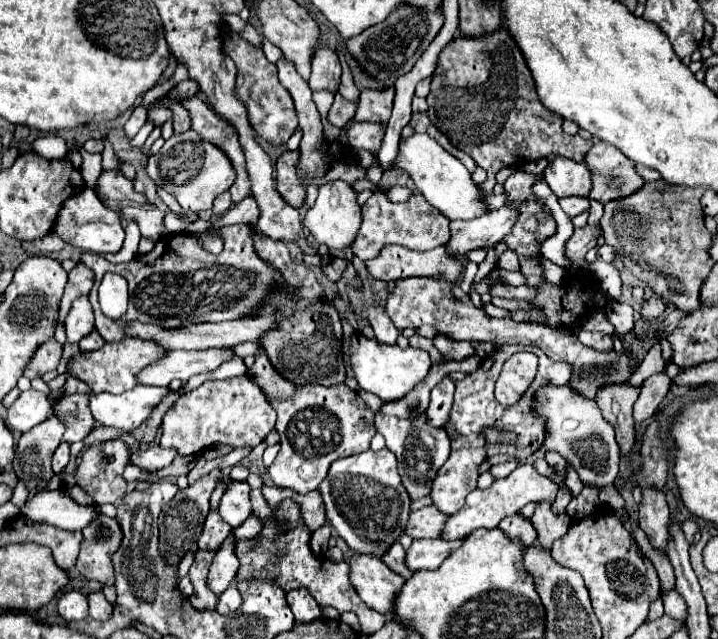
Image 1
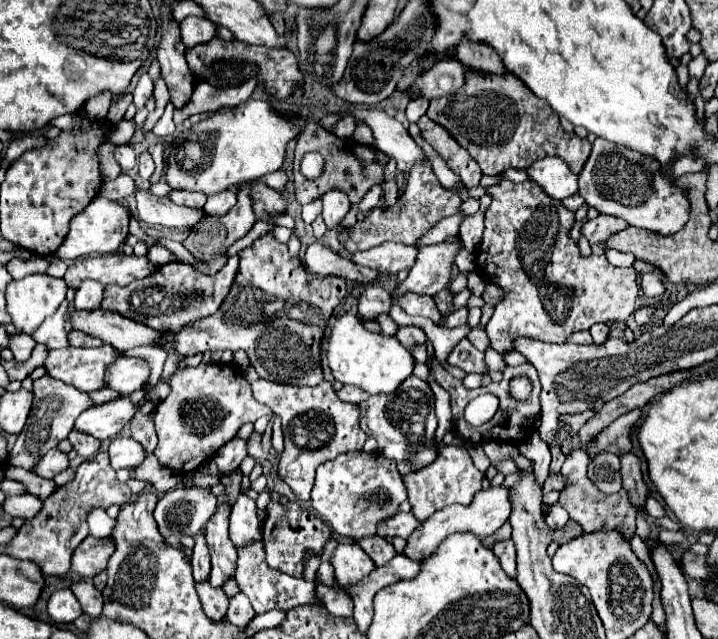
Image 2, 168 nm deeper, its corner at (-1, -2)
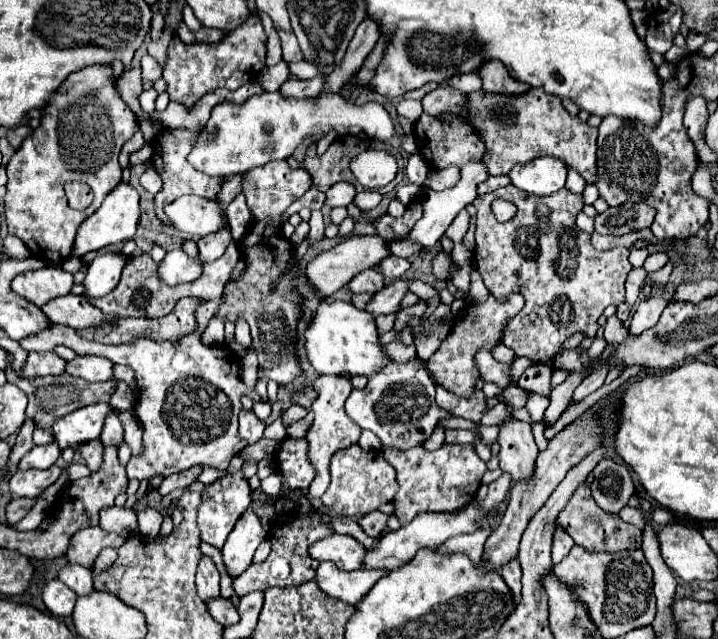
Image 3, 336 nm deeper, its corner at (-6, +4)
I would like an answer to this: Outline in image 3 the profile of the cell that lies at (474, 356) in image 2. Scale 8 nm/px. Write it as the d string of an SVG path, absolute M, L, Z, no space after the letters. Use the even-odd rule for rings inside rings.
M485 349L479 351L475 359L477 359L477 365L481 369L481 379L485 383L495 383L499 389L507 389L513 385L513 379L509 375L509 367L503 363L497 363L489 351L485 351Z

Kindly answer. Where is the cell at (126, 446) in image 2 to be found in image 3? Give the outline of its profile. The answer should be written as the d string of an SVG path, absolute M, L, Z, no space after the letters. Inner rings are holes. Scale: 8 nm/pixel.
M109 411L109 415L105 417L105 427L103 427L99 439L103 445L115 445L115 447L119 447L123 443L123 425L117 419L115 411Z

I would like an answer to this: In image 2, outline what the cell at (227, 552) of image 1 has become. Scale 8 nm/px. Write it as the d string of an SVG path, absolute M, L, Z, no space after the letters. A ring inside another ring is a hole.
M224 501L206 523L206 543L212 555L212 573L208 581L212 587L222 587L236 573L238 549L232 545L228 535L228 515L230 507Z

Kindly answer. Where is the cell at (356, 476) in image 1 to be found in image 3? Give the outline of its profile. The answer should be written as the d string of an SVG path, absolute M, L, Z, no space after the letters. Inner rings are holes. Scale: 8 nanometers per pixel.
M351 445L345 451L339 451L331 461L331 485L323 493L321 503L329 513L359 517L375 511L379 505L389 503L397 493L397 481L393 467L381 457L381 451L363 451L359 445Z

